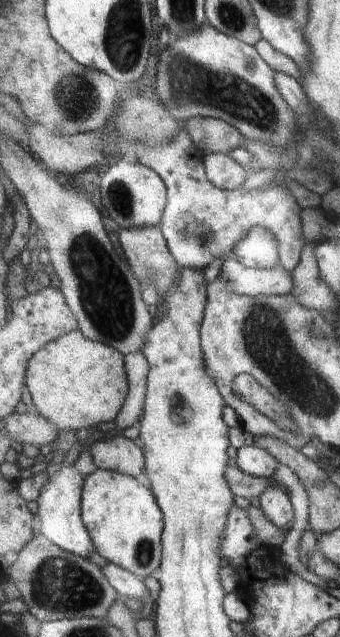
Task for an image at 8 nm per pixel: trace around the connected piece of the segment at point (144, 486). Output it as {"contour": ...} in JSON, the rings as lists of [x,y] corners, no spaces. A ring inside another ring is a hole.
{"contour":[[[98,468],[86,476],[84,520],[92,530],[97,551],[108,562],[129,569],[146,580],[158,575],[164,559],[166,517],[148,482],[118,471]]]}

